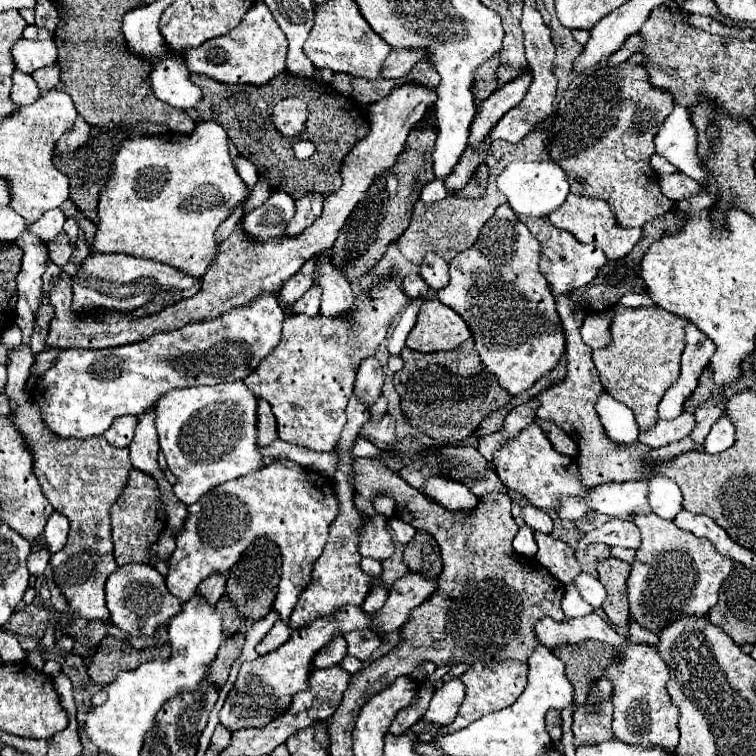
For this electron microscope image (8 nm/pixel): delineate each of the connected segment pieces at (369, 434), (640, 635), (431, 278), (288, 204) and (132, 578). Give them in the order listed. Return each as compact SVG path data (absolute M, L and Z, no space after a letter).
M382 418L380 422L372 424L372 422L366 422L362 426L362 432L360 436L366 436L368 440L380 440L380 442L394 442L394 424L390 418Z
M630 622L630 634L628 634L628 638L636 640L636 642L648 642L652 646L656 646L660 642L654 632L650 632L646 628L640 628L636 622Z
M426 254L424 262L426 264L422 264L420 268L420 276L430 282L432 290L444 288L448 284L448 264L436 254Z
M274 192L260 208L252 210L244 220L242 228L254 238L274 238L282 236L288 222L294 216L294 198L284 192Z
M124 564L112 572L106 582L106 606L112 624L130 636L154 636L160 624L182 610L182 602L168 592L164 576L150 564Z

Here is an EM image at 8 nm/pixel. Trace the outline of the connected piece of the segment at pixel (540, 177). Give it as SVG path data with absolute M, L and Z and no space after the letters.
M552 160L542 162L512 162L502 170L502 184L498 190L508 198L508 204L518 216L534 216L548 218L568 196L568 180L560 166Z

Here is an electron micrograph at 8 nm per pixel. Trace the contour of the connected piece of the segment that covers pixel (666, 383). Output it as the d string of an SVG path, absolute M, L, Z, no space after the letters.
M656 304L646 308L616 306L608 350L592 352L604 390L634 412L640 430L648 430L656 424L656 406L680 374L680 354L686 346L684 326L688 326L688 322L688 318L666 312Z

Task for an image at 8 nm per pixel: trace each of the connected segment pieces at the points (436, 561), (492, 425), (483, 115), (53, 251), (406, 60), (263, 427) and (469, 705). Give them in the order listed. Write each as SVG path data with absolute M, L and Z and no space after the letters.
M418 530L404 550L404 564L410 572L424 574L424 578L438 578L442 572L442 558L436 540L430 534Z
M472 338L450 352L424 354L404 348L400 356L404 360L404 368L394 374L394 386L402 398L402 410L410 418L412 426L436 438L440 444L464 440L474 430L478 438L498 431L507 416L504 409L512 410L512 407L530 401L538 393L562 381L567 373L566 360L562 360L552 372L540 378L531 388L512 397L496 382L494 374L488 374L486 366L480 362L480 354L476 354Z
M528 68L528 74L520 74L516 82L508 82L508 86L500 86L496 92L492 92L490 98L480 102L478 114L472 120L470 126L470 142L468 146L484 144L488 134L492 132L492 126L510 110L514 108L526 94L528 82L532 82L532 70Z
M58 234L56 240L52 244L48 244L48 250L50 250L50 260L56 266L66 266L70 262L72 252L74 252L66 234Z
M392 50L384 62L382 76L384 78L404 78L418 60L424 60L424 50Z
M258 400L258 444L260 446L268 446L272 444L278 436L276 436L276 430L278 430L278 424L276 424L276 418L268 406L266 400Z
M500 660L500 662L476 662L472 664L463 675L461 680L466 684L466 698L460 708L460 714L456 716L456 720L444 728L440 728L438 734L448 734L448 732L456 732L468 724L472 724L474 720L482 718L488 712L496 712L502 708L508 708L516 702L516 698L524 692L526 688L526 678L528 676L528 666L516 660Z

